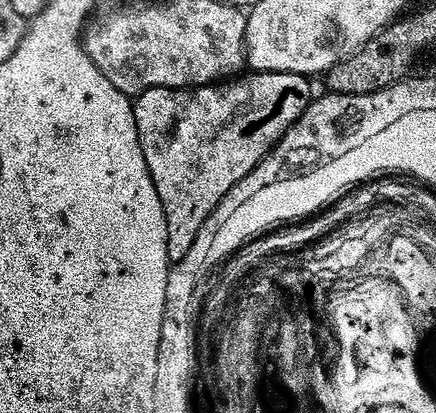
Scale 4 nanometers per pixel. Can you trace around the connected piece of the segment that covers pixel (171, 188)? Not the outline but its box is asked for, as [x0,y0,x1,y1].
[135,72,313,264]

